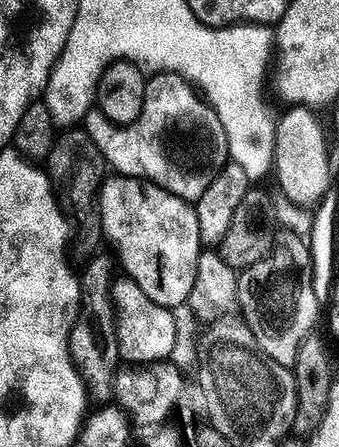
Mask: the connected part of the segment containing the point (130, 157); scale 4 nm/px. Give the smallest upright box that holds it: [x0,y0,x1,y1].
[82,73,226,202]

